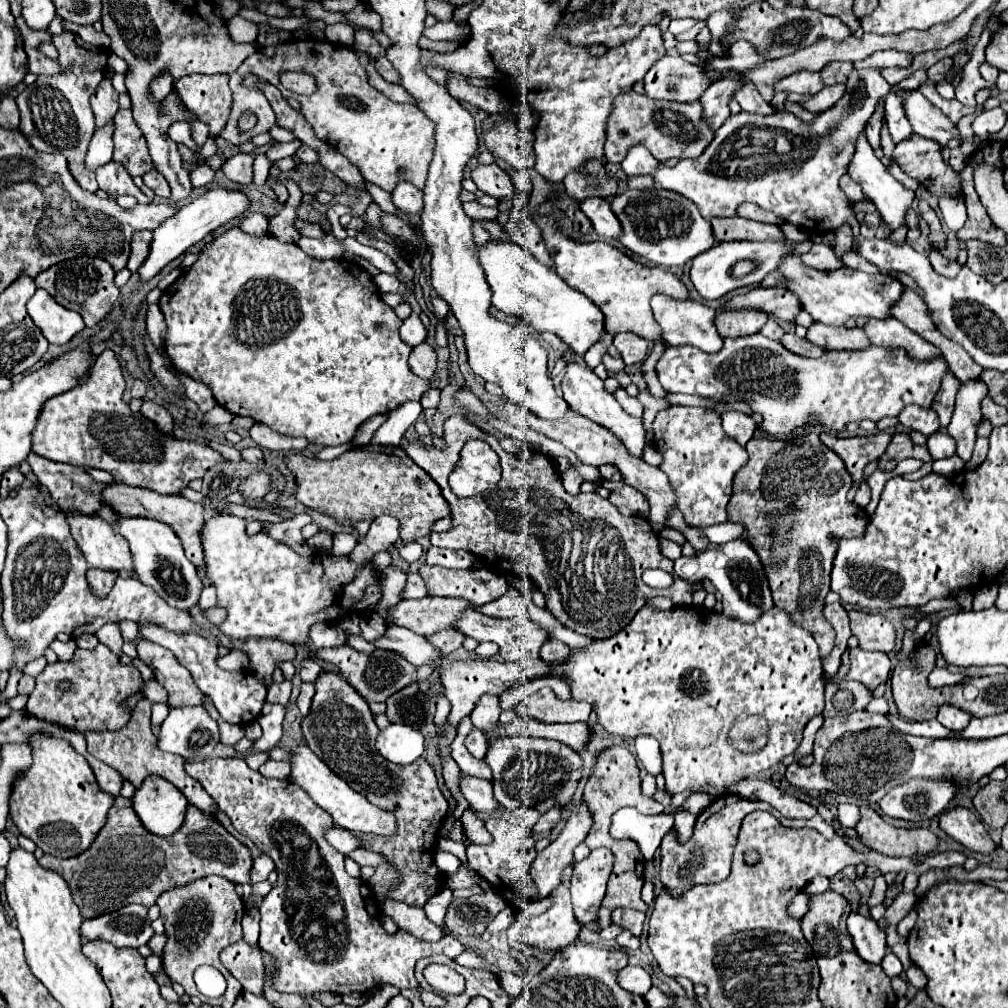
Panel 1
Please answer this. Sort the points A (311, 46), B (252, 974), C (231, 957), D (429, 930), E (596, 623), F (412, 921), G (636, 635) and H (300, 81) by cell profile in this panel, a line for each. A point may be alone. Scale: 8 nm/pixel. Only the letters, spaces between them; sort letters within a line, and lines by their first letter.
A
B C
D F
E
G
H

